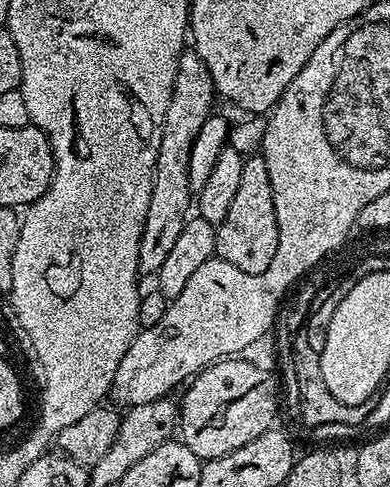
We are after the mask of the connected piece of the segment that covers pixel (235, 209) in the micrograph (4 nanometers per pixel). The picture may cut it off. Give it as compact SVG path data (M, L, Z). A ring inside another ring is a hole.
M261 153L245 156L244 174L240 177L240 189L228 209L228 217L217 224L214 236L214 254L246 273L264 273L272 265L278 248L278 221L276 205L272 197L272 181L268 179L268 165Z

